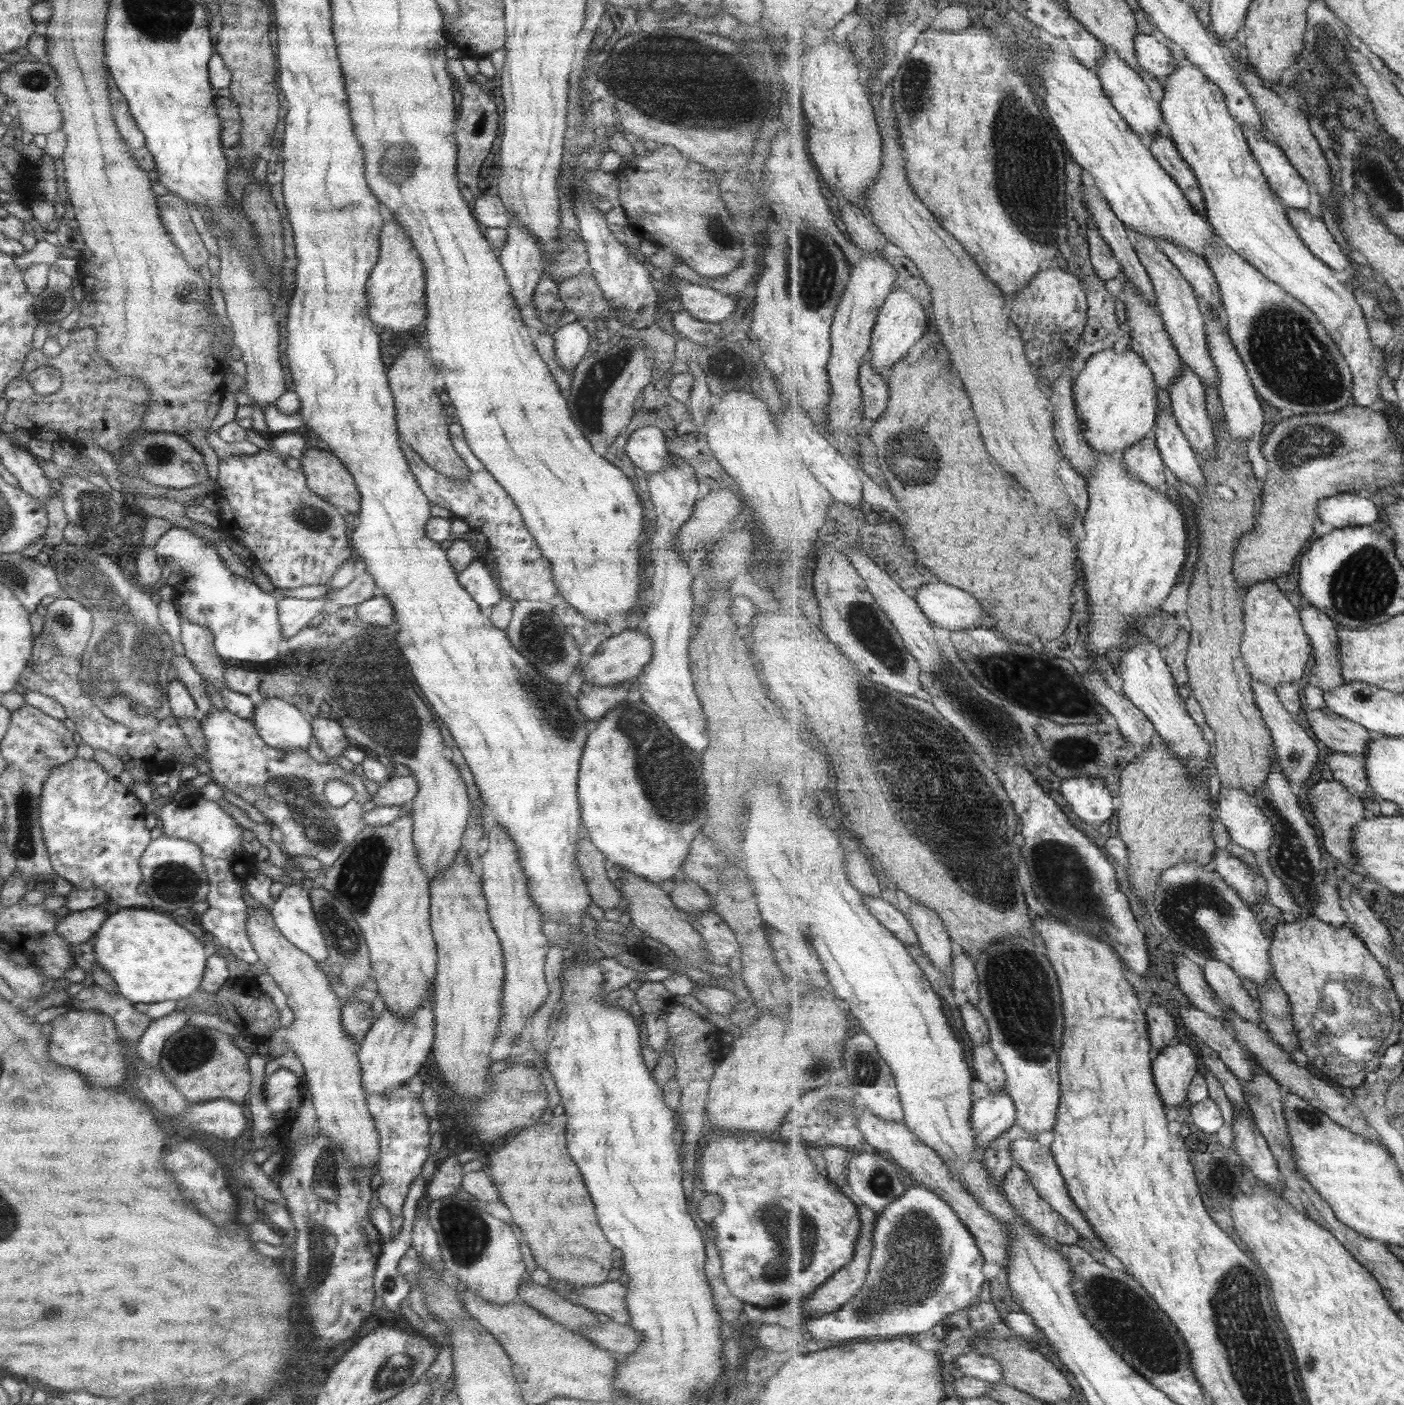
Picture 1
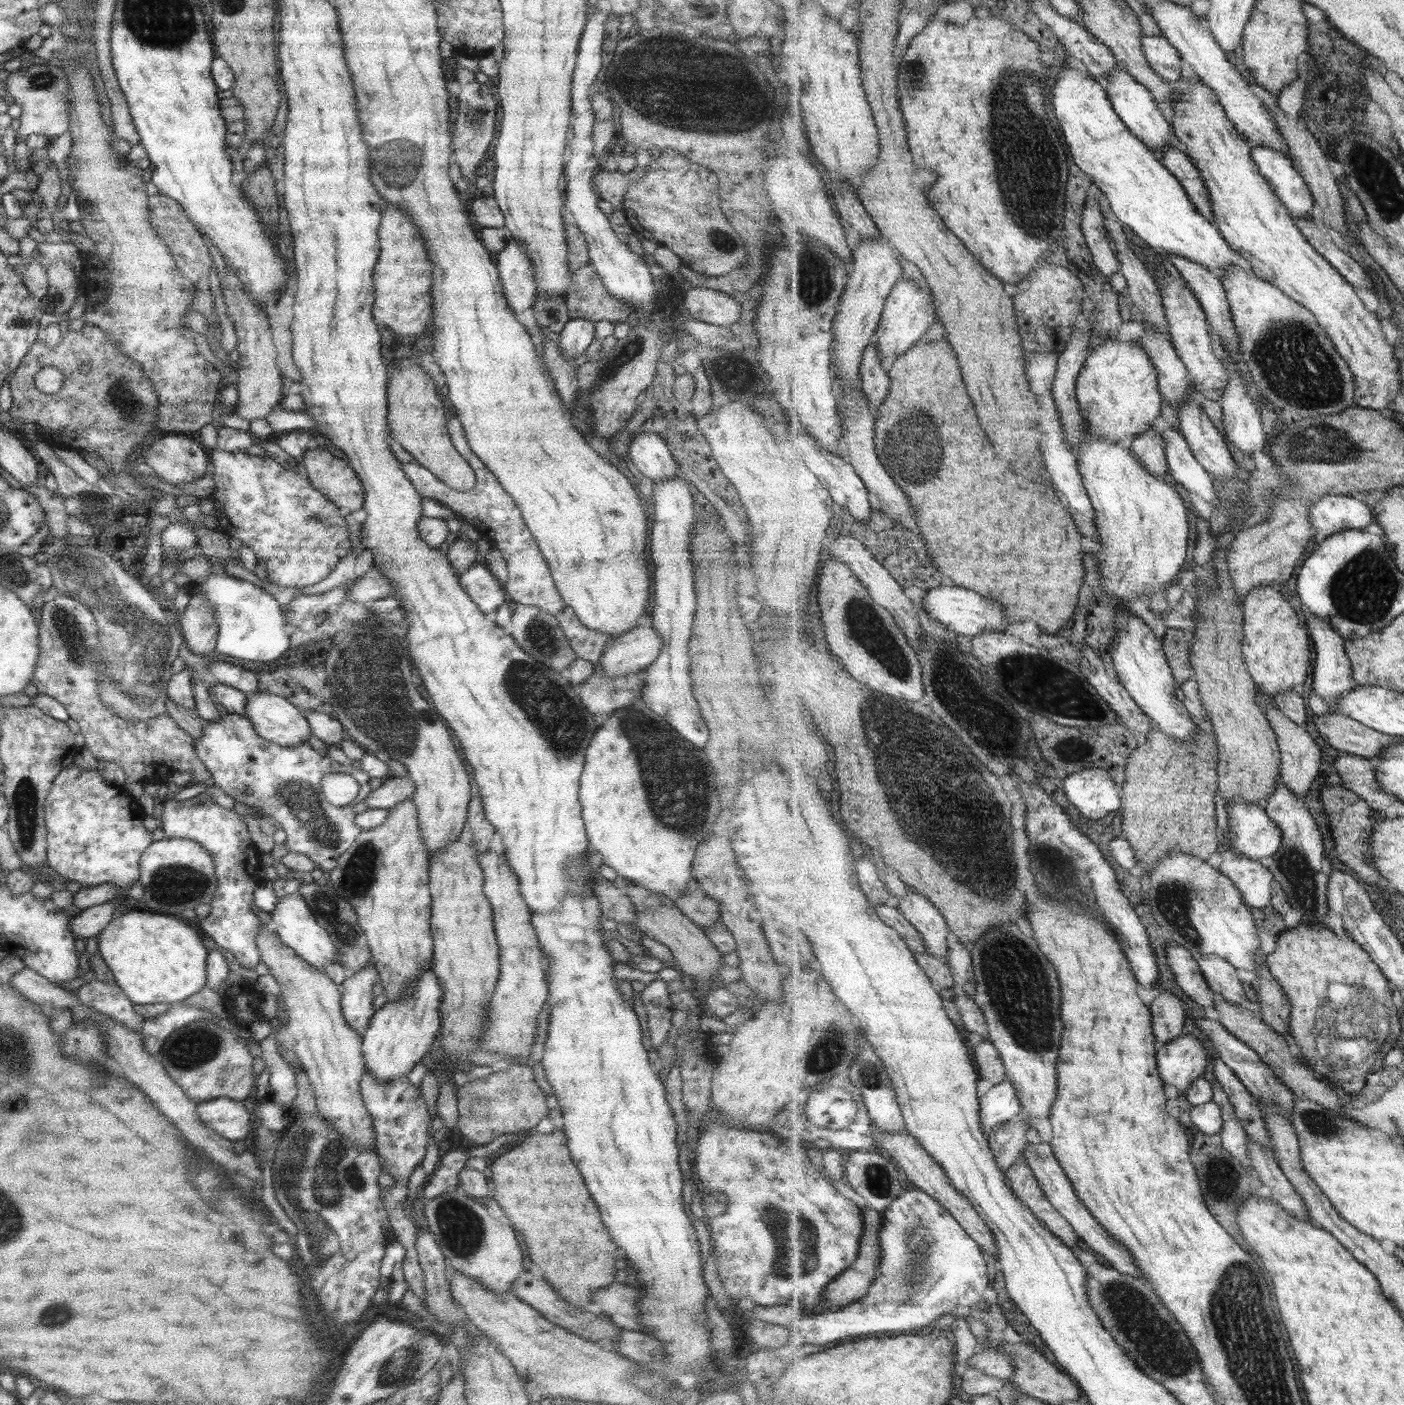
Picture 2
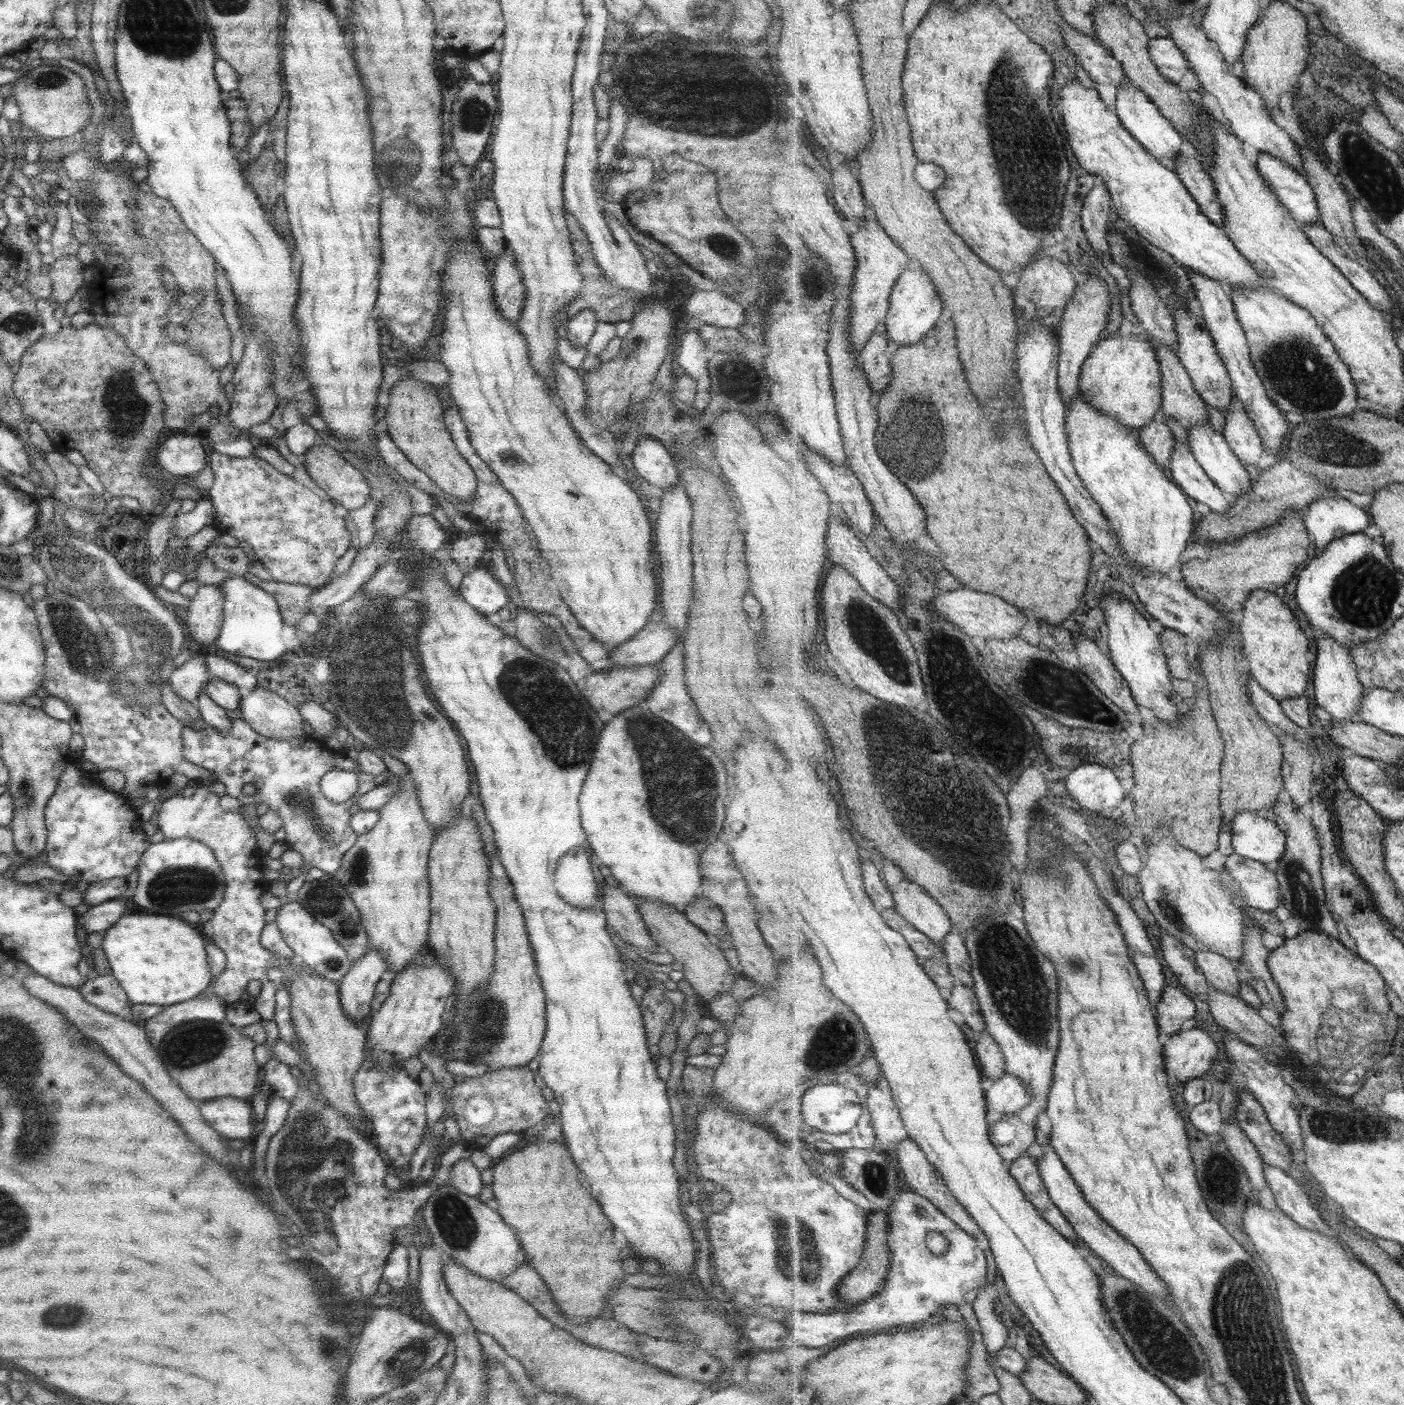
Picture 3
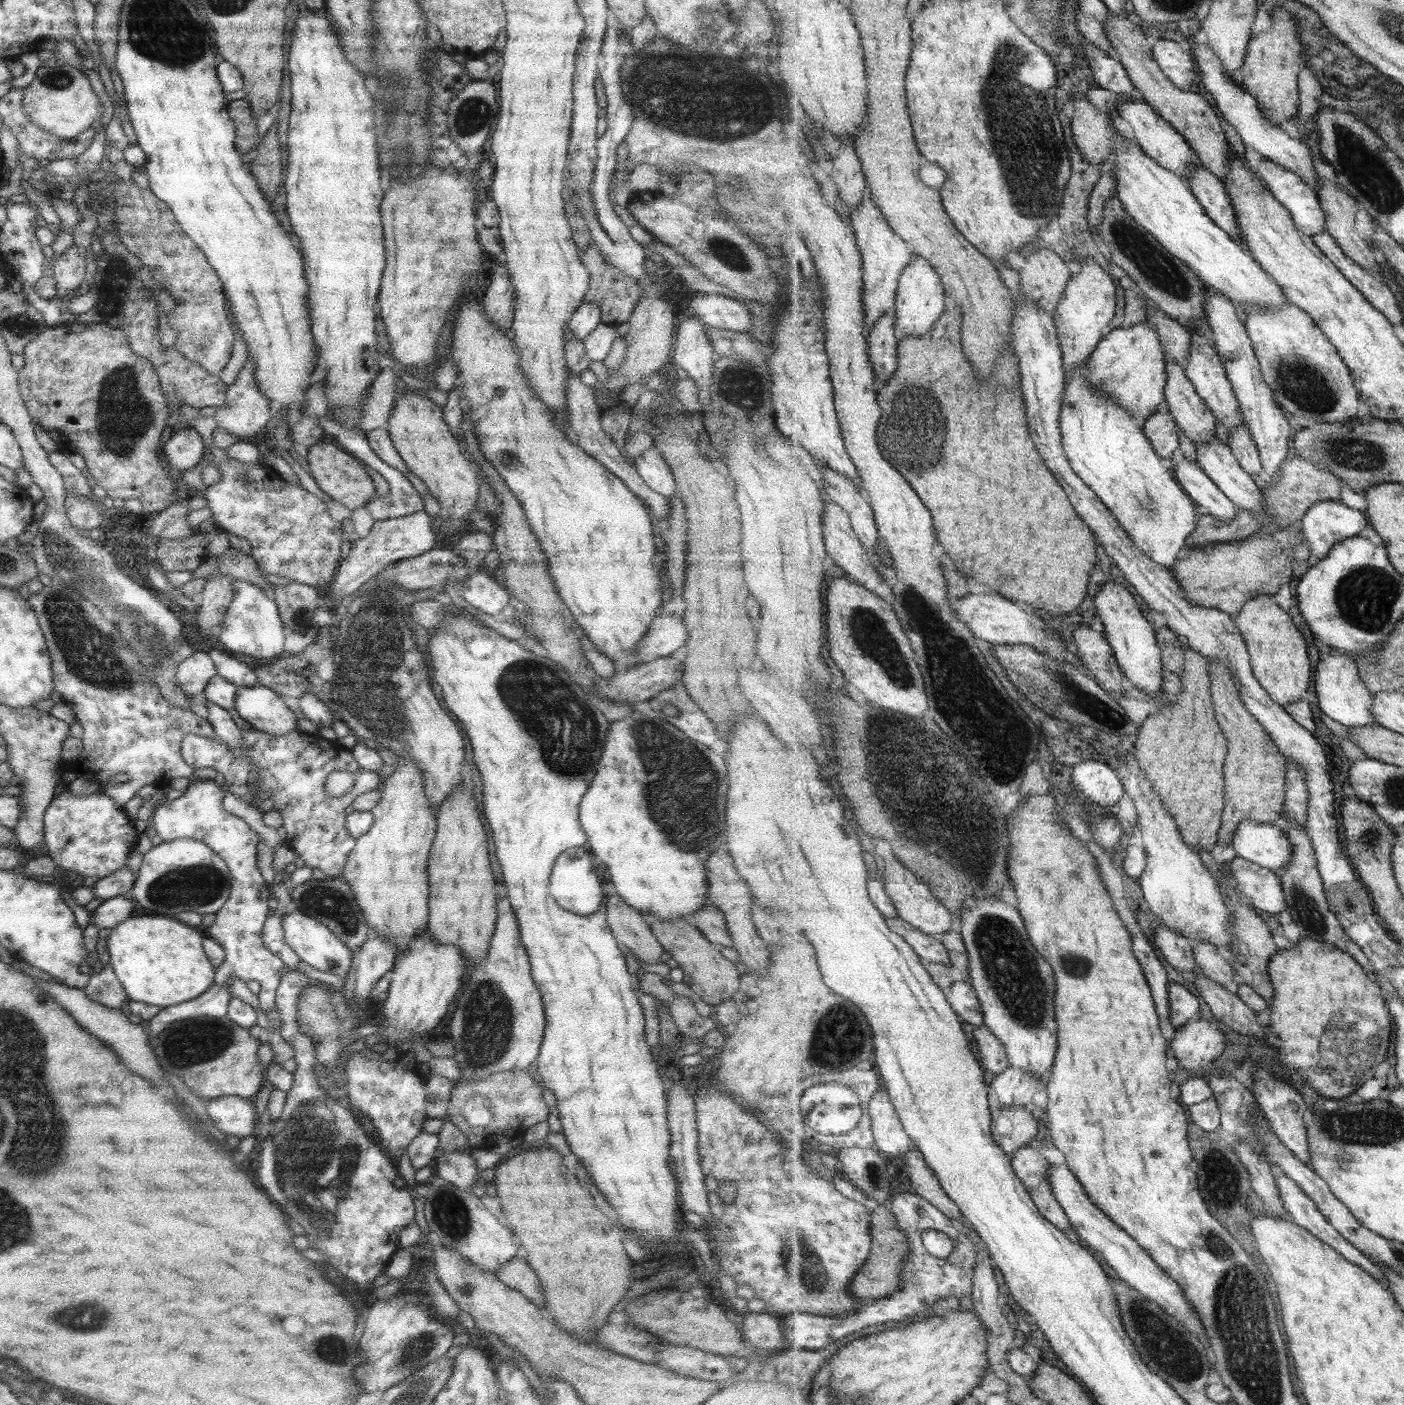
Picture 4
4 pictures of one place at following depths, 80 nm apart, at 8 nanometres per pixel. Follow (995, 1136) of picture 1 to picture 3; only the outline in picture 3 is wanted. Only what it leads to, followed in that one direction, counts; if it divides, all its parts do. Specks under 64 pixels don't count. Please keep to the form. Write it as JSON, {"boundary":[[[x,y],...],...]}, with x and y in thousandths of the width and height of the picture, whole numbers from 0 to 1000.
{"boundary":[[[719,763],[703,775],[704,790],[712,791],[712,797],[719,793],[727,791],[736,780],[729,769]]]}

